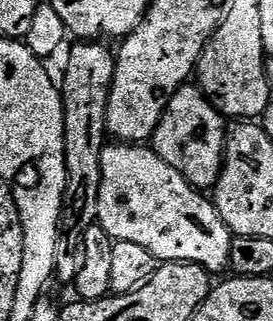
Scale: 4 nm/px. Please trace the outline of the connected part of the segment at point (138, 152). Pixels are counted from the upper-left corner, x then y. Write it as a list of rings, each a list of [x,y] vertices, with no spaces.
[[[114,141],[104,149],[98,223],[111,235],[111,240],[144,245],[144,249],[162,263],[199,263],[211,273],[225,272],[230,266],[230,250],[235,236],[220,217],[218,208],[202,195],[205,194],[172,169],[172,165],[165,163],[149,146]]]

